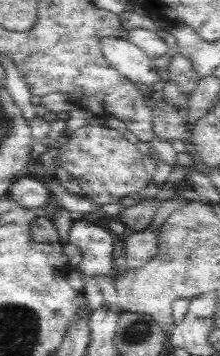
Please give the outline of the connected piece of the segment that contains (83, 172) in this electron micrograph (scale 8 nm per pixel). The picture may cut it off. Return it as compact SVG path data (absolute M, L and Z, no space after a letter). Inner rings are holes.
M87 125L75 130L66 144L57 145L61 166L72 176L87 197L100 206L118 203L126 195L148 187L148 174L142 162L145 158L135 140L104 125Z

